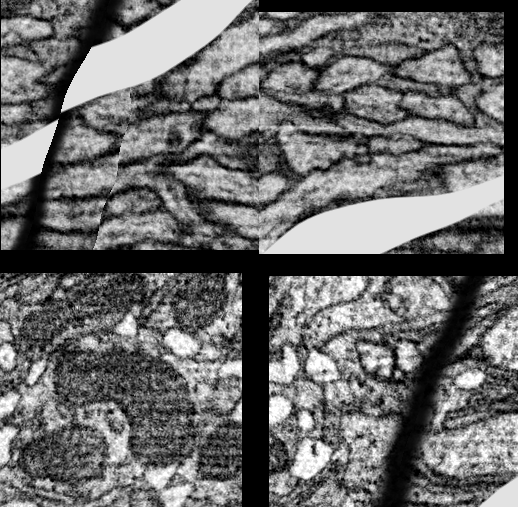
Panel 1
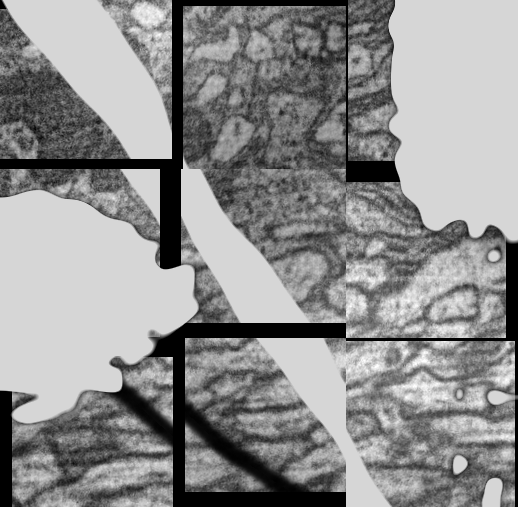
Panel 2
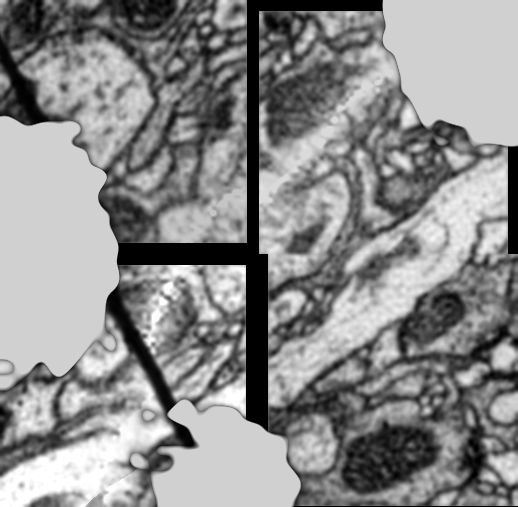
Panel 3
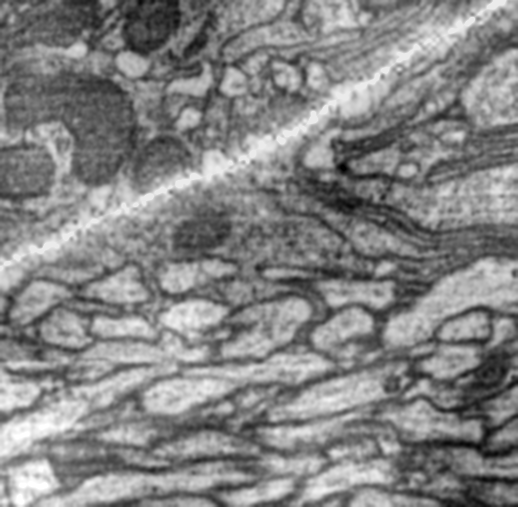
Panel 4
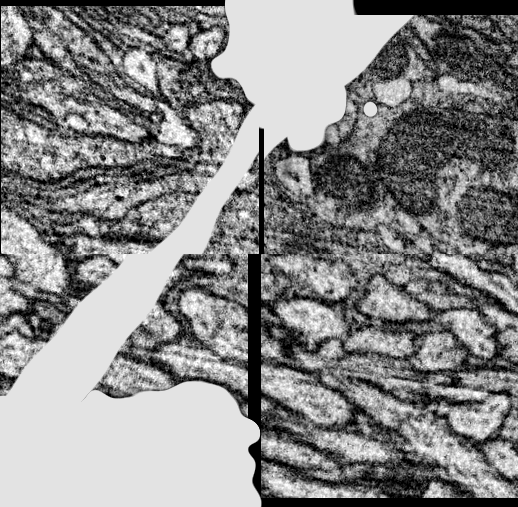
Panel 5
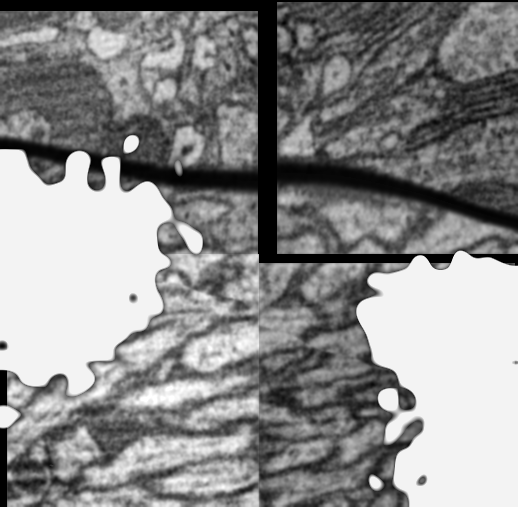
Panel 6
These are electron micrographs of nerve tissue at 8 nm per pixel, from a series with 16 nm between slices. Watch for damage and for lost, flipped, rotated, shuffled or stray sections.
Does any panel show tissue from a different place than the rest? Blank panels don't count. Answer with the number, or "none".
3

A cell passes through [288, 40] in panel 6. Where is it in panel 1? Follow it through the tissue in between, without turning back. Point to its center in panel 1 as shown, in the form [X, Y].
[378, 360]

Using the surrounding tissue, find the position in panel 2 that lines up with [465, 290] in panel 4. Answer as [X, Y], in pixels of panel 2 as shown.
[450, 270]

